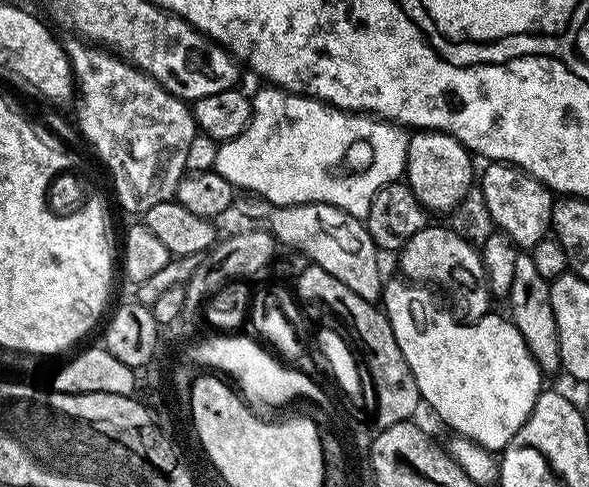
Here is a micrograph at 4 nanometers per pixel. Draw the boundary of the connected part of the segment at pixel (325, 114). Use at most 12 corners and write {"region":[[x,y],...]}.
{"region":[[262,86],[213,171],[365,221],[407,129]]}

